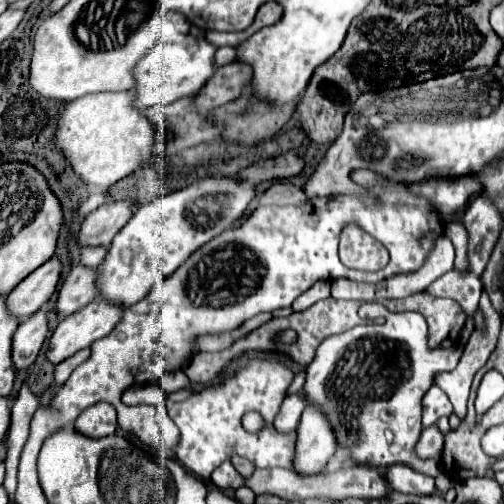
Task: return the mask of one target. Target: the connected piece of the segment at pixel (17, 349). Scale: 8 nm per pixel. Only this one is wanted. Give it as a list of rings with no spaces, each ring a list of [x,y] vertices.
[[[45,310],[35,312],[35,316],[23,320],[17,326],[13,334],[13,348],[11,348],[11,360],[17,370],[27,370],[35,362],[45,336],[47,336]]]

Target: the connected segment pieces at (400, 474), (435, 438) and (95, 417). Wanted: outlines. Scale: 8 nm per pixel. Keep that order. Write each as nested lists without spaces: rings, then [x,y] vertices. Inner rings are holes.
[[[391,464],[383,470],[383,478],[387,484],[399,492],[415,492],[415,494],[431,494],[435,492],[435,480],[427,474],[413,470],[407,464]]]
[[[429,426],[421,432],[421,438],[419,438],[419,446],[415,448],[417,456],[419,458],[435,458],[439,460],[441,456],[441,450],[443,450],[443,434],[439,432],[437,426]]]
[[[97,402],[89,408],[85,408],[79,418],[75,420],[73,428],[89,438],[103,438],[111,436],[117,430],[117,414],[115,408],[107,402]]]

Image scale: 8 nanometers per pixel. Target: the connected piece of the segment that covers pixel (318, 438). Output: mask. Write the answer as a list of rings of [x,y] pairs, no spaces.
[[[307,406],[297,426],[297,444],[293,456],[293,470],[299,476],[319,474],[337,450],[335,434],[327,418],[315,408]]]

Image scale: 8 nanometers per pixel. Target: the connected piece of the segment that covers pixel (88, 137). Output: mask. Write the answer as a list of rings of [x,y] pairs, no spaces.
[[[131,90],[87,94],[69,102],[61,112],[53,134],[53,144],[65,156],[75,176],[87,186],[103,188],[113,186],[143,166],[151,158],[153,142],[155,132],[151,132],[151,124],[143,120],[143,114],[137,108],[131,108]]]

